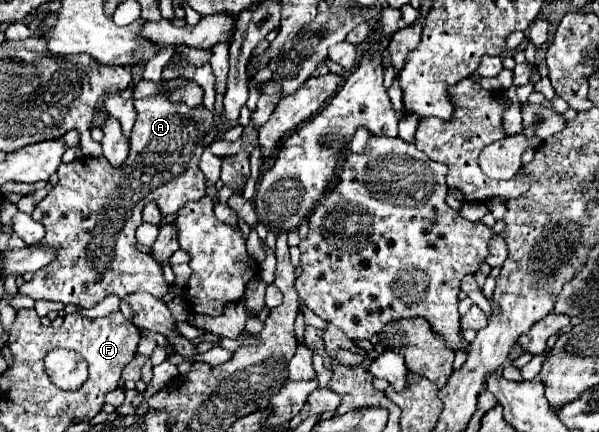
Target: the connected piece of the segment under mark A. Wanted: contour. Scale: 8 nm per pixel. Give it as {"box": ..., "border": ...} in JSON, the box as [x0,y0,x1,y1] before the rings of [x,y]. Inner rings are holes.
{"box":[19,96,213,308],"border":[[[147,96],[135,100],[133,104],[137,110],[137,120],[131,130],[129,156],[123,166],[113,168],[107,160],[91,156],[81,156],[69,164],[59,166],[59,184],[33,210],[33,218],[45,226],[45,236],[39,246],[55,248],[57,256],[55,262],[37,270],[33,274],[33,280],[25,282],[19,288],[19,294],[31,296],[33,300],[53,300],[91,308],[109,294],[125,298],[131,292],[143,290],[153,294],[155,298],[163,298],[169,292],[161,266],[149,254],[139,254],[135,250],[135,230],[141,224],[141,212],[145,204],[163,198],[155,194],[169,194],[169,200],[173,204],[171,212],[177,212],[189,200],[199,200],[205,196],[205,176],[199,170],[199,158],[205,150],[203,138],[213,126],[213,118],[205,108],[199,108],[195,112],[185,104],[175,104],[171,100],[167,102],[165,96]]]}

